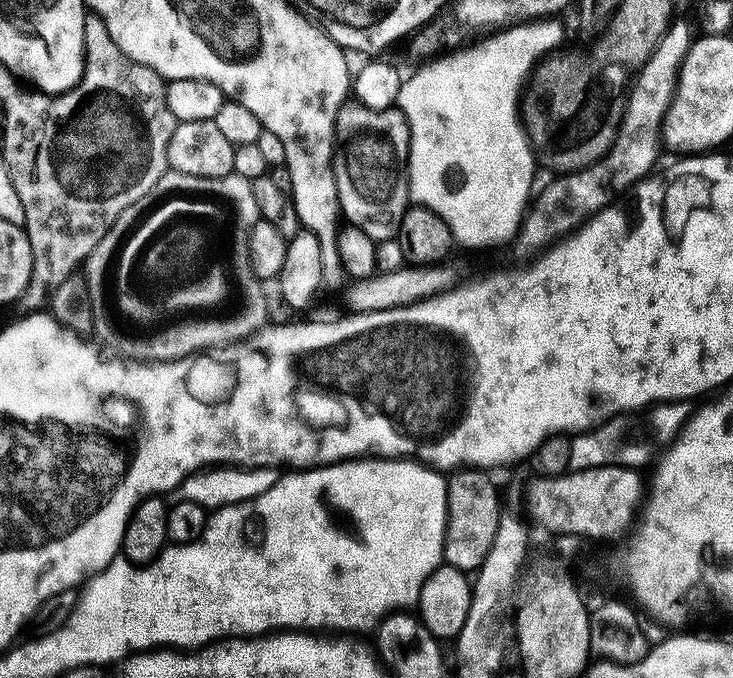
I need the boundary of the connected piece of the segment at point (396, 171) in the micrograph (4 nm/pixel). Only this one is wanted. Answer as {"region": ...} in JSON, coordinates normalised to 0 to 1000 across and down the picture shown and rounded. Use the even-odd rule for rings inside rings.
{"region":[[[472,150],[458,176],[458,211],[458,273],[468,323],[506,354],[536,353],[559,305],[557,176],[540,156],[510,164],[490,150]]]}

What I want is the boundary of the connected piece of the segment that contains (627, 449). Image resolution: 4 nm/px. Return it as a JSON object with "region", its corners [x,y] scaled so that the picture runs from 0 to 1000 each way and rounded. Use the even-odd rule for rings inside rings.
{"region":[[[906,591],[902,596],[869,605],[864,609],[844,609],[823,624],[804,633],[798,639],[784,642],[779,650],[776,695],[814,690],[821,686],[849,686],[851,690],[876,690],[876,686],[891,678],[926,642],[936,621],[945,609],[945,597],[940,591]]]}

